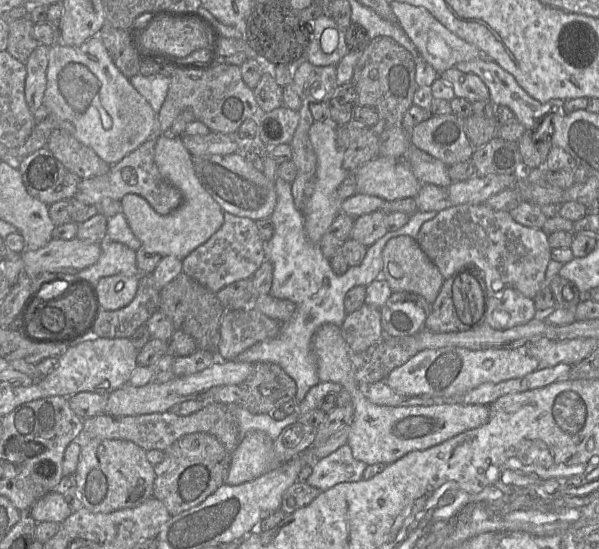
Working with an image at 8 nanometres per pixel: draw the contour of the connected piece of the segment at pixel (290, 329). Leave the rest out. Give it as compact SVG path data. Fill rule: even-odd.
M276 178L277 202L271 220L274 226L272 238L265 242L266 260L273 265L273 280L270 295L279 299L288 299L295 303L296 310L290 320L281 322L281 331L276 338L257 343L234 360L243 363L274 363L279 365L296 383L296 406L304 399L307 392L320 380L317 375L316 358L312 351L311 341L315 332L324 324L342 325L347 315L344 309L344 297L355 286L368 286L374 280L383 280L382 251L386 243L395 237L408 235L416 239L423 223L433 219L437 211L417 211L410 215L402 228L387 232L383 237L369 246L361 264L349 267L343 275L336 275L330 261L324 257L319 244L311 243L306 235L302 211L294 204L290 183ZM319 288L328 288L326 298L319 298Z

